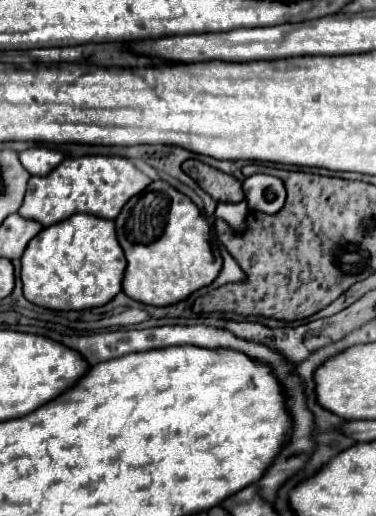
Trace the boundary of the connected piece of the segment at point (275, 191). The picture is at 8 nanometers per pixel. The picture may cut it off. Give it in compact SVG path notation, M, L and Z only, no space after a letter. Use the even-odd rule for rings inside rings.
M251 175L243 181L243 193L249 209L263 213L279 213L285 205L285 187L281 179L271 175Z

